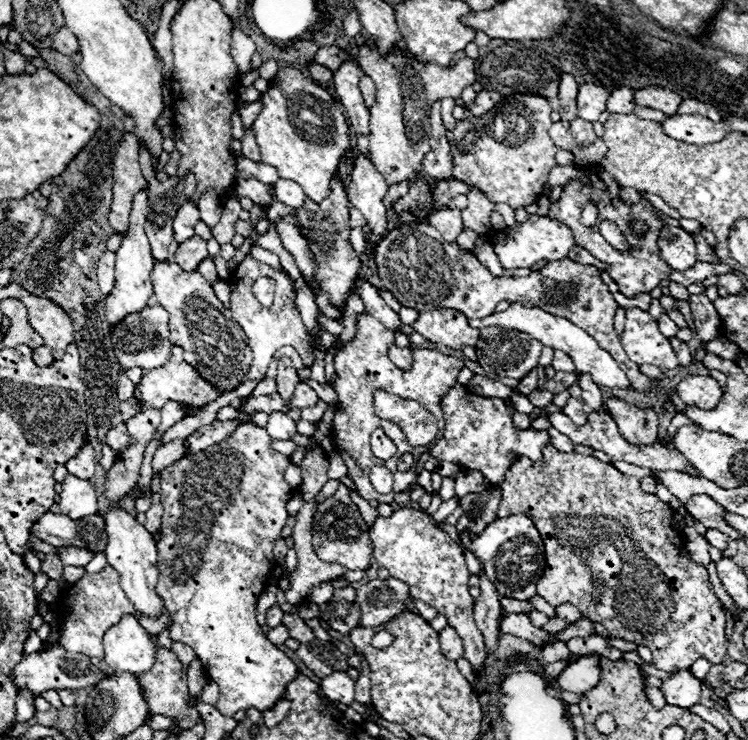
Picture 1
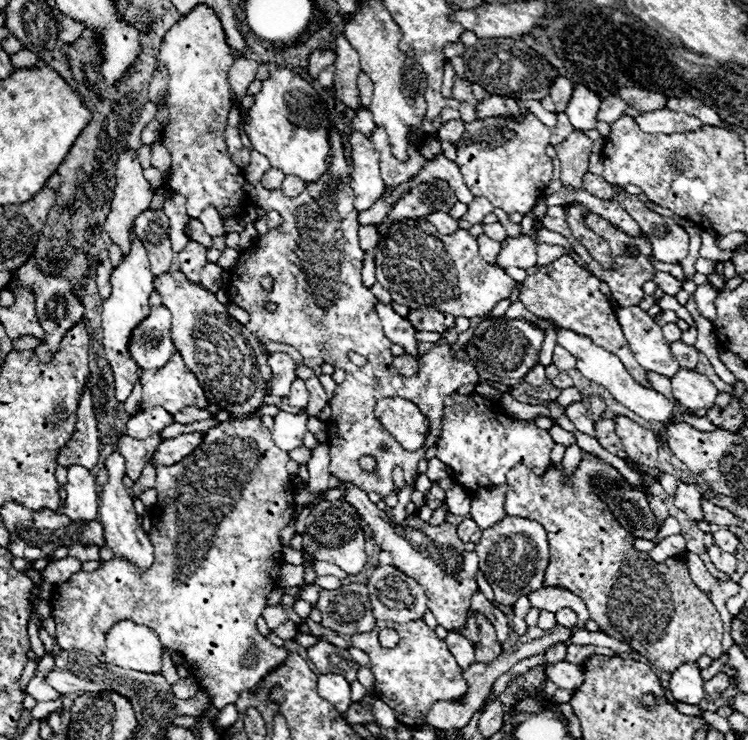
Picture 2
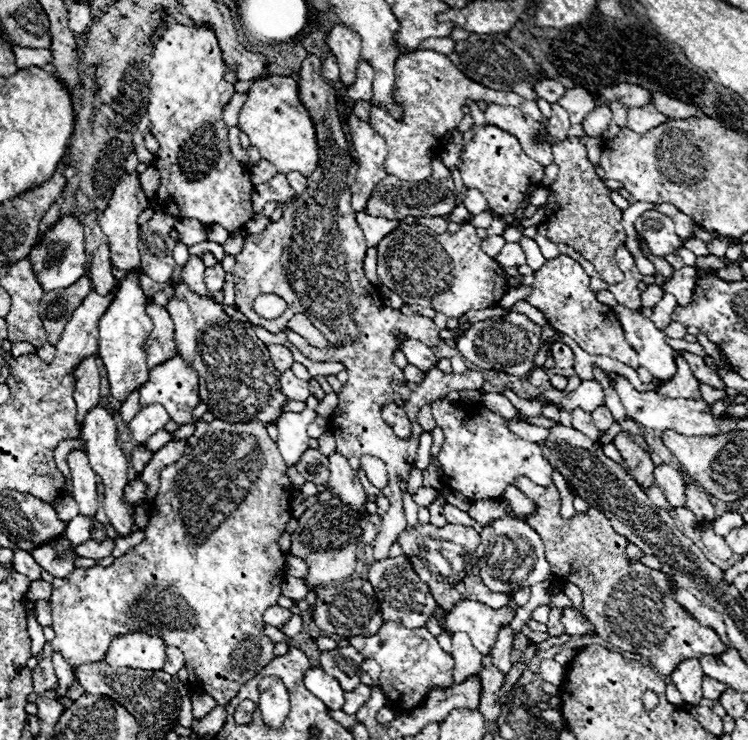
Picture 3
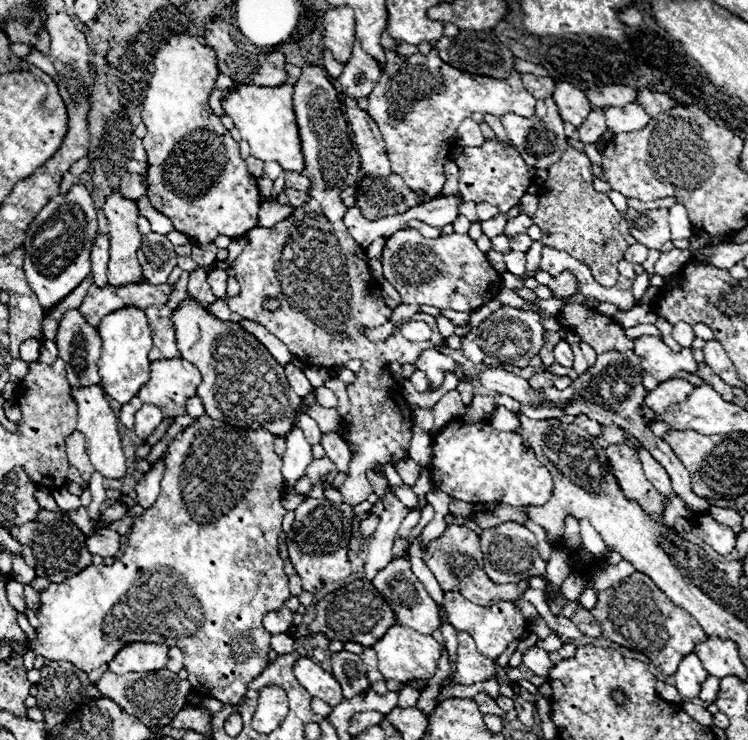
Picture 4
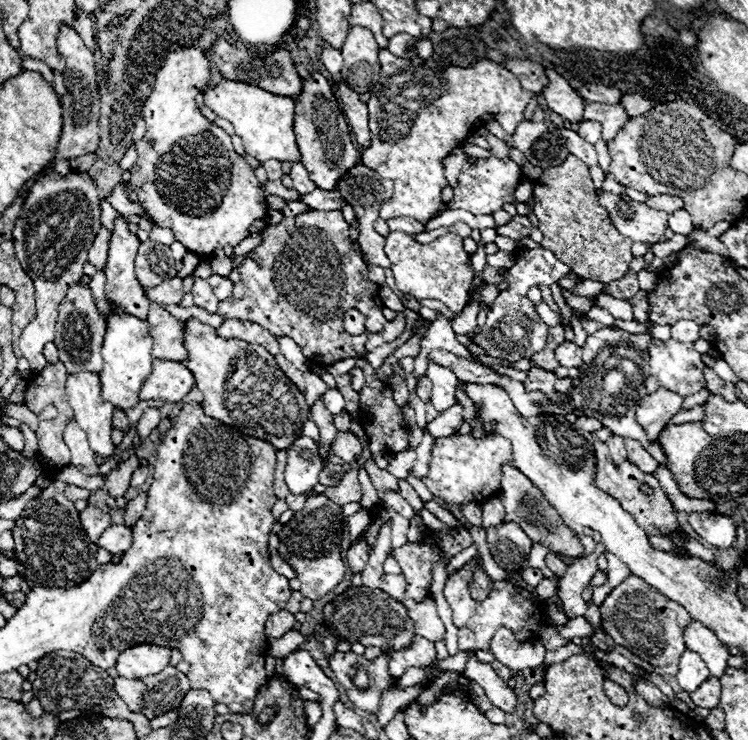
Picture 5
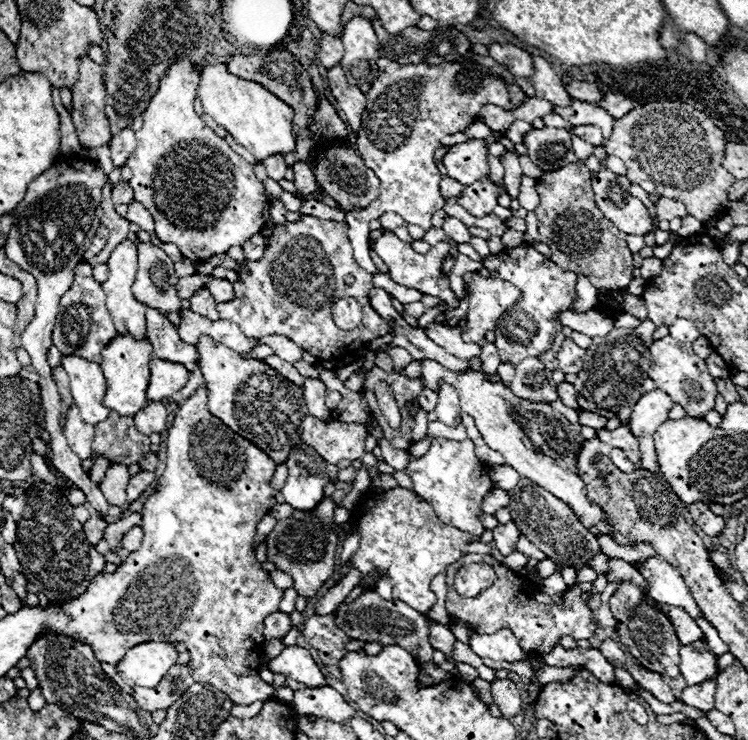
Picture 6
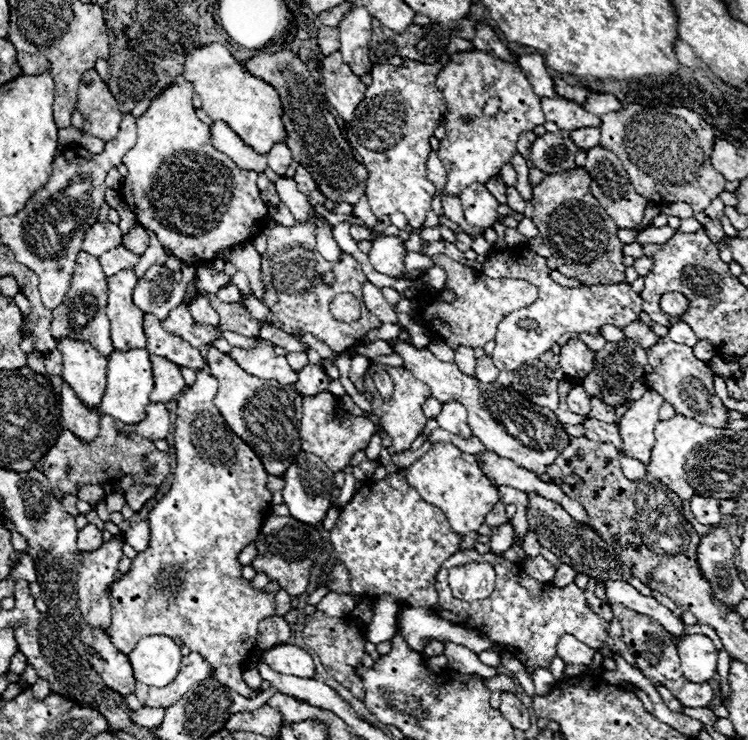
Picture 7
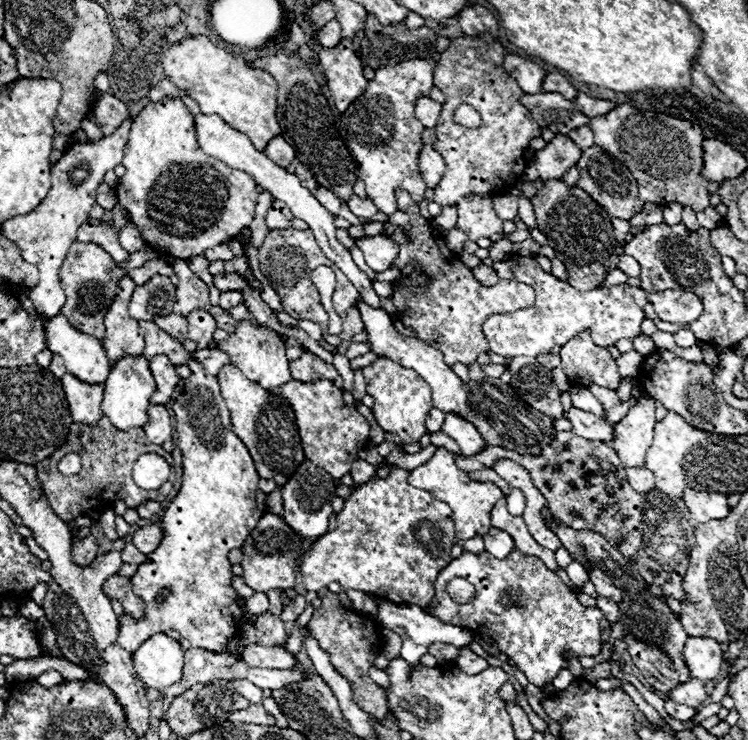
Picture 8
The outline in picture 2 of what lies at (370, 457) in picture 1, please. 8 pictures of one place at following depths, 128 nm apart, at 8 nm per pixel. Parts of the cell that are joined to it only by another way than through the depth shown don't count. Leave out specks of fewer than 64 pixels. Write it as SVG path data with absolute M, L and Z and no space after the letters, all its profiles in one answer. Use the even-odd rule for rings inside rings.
M330 126L330 130L328 130L328 142L330 142L330 154L328 154L328 158L326 158L326 172L316 180L316 182L310 182L308 184L308 188L300 194L300 196L296 196L296 198L288 198L288 196L284 196L280 190L274 190L274 192L270 192L270 190L266 190L266 188L262 188L262 184L246 184L244 186L244 190L248 192L248 196L252 196L252 198L258 198L258 204L262 206L262 208L272 208L272 210L278 210L280 212L280 216L282 216L282 224L277 229L271 229L268 231L267 234L263 236L259 236L254 240L254 244L250 246L250 248L246 248L246 250L242 250L240 252L240 256L238 256L238 262L236 262L236 268L234 268L234 278L236 278L236 282L232 282L232 278L230 278L230 284L236 288L236 290L228 290L228 296L230 296L230 302L234 302L236 306L240 306L240 308L244 308L248 314L250 314L250 322L246 324L246 328L254 334L257 341L260 343L261 352L270 356L262 340L266 339L272 342L284 342L284 344L290 344L290 346L294 346L300 354L302 354L302 358L304 358L304 364L306 366L322 366L324 364L324 360L328 362L328 364L332 364L334 368L342 368L344 372L346 372L346 380L342 382L342 384L338 384L337 389L334 392L334 400L331 402L331 409L332 409L332 416L328 418L328 438L332 440L332 442L328 442L330 444L330 472L336 476L336 478L344 478L344 480L352 480L356 486L360 486L360 488L364 488L364 492L378 492L378 494L390 494L392 490L394 490L394 484L392 484L392 470L396 468L396 466L402 466L404 468L404 478L406 478L406 486L398 492L398 504L396 504L396 508L394 508L394 512L392 512L392 522L394 524L400 524L402 520L406 520L406 512L404 512L404 508L406 508L406 504L410 502L410 492L412 492L412 488L414 488L414 480L418 478L418 462L426 456L426 450L438 440L438 436L440 436L440 428L442 428L442 410L444 410L444 398L446 396L450 396L452 392L456 392L460 386L464 386L464 384L478 384L480 382L480 376L478 376L478 372L476 372L476 368L470 364L470 362L462 362L462 360L458 360L458 358L454 358L452 356L452 350L450 350L450 346L448 344L442 344L442 346L434 346L428 354L422 354L420 356L420 372L416 374L416 376L400 376L398 372L396 372L396 368L392 366L392 354L390 354L390 346L392 346L392 342L384 336L384 330L382 330L382 324L380 324L380 316L376 314L376 310L374 310L374 306L376 306L376 298L374 298L374 294L370 292L370 288L366 288L364 284L362 284L362 260L364 260L364 250L360 248L360 238L358 238L358 228L360 228L360 222L358 222L358 212L356 212L356 208L352 206L354 204L354 192L352 192L352 188L350 188L350 174L352 174L352 166L348 164L348 160L346 160L346 156L344 156L344 146L342 146L342 140L340 140L340 134L338 134L338 130L334 128L334 126ZM266 274L270 274L272 278L274 278L274 288L272 290L264 290L262 286L260 286L260 280L262 280L262 276L266 276ZM268 300L272 300L272 302L276 302L278 304L278 310L272 314L272 312L264 312L264 302L268 302ZM348 350L354 350L356 354L360 354L360 356L364 356L366 358L366 364L364 366L356 366L356 364L352 364L348 358L346 358L346 352ZM388 396L398 396L398 398L406 398L406 400L410 400L410 402L414 402L418 408L420 408L420 412L426 416L426 418L430 418L430 434L428 434L428 438L426 438L426 444L422 446L422 448L418 448L418 450L414 450L414 452L408 452L408 450L404 450L396 440L394 440L394 436L388 432L388 430L378 430L378 420L376 420L376 416L374 416L374 406L376 406L376 402L378 400L382 400L382 398L388 398ZM364 454L370 454L370 456L374 456L376 460L378 460L378 476L380 476L380 480L376 478L376 474L368 474L368 472L364 472L360 466L358 466L358 458L360 456L364 456Z

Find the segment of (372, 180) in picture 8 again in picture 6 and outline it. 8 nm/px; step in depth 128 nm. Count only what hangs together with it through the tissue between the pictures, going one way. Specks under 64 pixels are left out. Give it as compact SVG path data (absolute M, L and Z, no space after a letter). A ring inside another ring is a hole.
M378 60L378 78L374 80L374 84L382 84L384 92L368 92L368 102L366 102L366 110L362 112L362 126L356 132L356 150L360 154L360 158L366 162L366 166L378 176L380 180L380 196L370 202L366 208L362 210L352 210L346 212L346 222L348 222L348 240L352 244L354 250L354 258L360 266L364 266L364 270L368 270L370 274L376 274L378 268L374 266L372 258L370 258L370 246L368 246L368 222L374 218L380 218L384 212L398 212L406 222L420 226L422 230L430 230L432 228L432 216L444 208L444 198L440 194L438 182L442 180L440 170L436 168L432 154L436 148L440 148L440 140L446 134L454 134L460 132L464 126L472 124L478 118L478 112L484 104L496 104L504 110L510 108L510 98L508 98L508 90L506 86L496 80L490 78L484 82L484 88L478 94L462 94L454 88L454 76L460 68L474 64L474 62L464 62L464 64L438 64L438 66L430 66L430 64L392 64L392 60Z

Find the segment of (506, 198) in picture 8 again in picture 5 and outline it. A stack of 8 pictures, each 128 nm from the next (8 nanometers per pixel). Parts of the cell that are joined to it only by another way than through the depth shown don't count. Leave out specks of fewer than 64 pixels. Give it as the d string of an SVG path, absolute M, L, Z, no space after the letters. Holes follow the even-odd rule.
M488 136L488 144L490 144L490 156L494 156L494 158L498 158L498 160L506 160L508 158L508 146L506 146L506 142L504 140L500 140L500 138L496 138L496 136Z

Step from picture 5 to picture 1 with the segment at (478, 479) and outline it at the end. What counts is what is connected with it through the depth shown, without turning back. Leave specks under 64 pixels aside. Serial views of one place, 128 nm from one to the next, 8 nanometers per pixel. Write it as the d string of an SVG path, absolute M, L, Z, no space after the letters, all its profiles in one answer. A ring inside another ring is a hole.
M456 384L456 388L442 398L442 412L446 418L444 434L430 454L440 462L454 462L468 472L478 470L490 484L504 482L504 474L516 458L525 456L532 462L540 462L543 448L551 441L545 430L516 428L512 422L512 412L504 406L502 398L472 394L462 384Z

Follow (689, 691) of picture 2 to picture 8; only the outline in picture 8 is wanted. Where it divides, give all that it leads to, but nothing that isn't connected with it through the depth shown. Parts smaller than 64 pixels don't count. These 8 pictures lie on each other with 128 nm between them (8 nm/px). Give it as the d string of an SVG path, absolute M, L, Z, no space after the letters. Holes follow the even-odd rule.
M690 638L684 646L684 660L694 678L706 682L718 676L720 666L724 662L720 642L712 638Z

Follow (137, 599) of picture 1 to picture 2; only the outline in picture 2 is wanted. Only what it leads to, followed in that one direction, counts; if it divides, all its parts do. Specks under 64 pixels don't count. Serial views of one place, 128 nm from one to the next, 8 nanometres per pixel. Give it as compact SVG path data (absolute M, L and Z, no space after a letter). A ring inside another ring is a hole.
M110 454L104 460L104 468L108 472L108 484L104 484L102 494L100 494L100 510L98 510L98 520L104 526L104 536L106 536L106 546L114 550L116 556L126 556L132 564L140 568L150 568L154 562L154 550L148 540L148 534L142 530L138 522L138 514L132 504L132 496L126 492L124 486L124 476L126 476L126 464L120 454Z

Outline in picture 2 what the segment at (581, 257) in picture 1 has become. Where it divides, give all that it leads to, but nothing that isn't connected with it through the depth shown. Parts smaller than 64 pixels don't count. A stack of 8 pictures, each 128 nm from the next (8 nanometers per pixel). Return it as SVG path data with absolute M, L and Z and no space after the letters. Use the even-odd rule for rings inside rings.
M534 218L533 225L536 227L538 239L541 242L547 243L547 244L560 245L566 248L567 252L574 252L572 246L570 246L566 238L564 238L562 235L556 232L552 232L544 228L542 230L536 218Z

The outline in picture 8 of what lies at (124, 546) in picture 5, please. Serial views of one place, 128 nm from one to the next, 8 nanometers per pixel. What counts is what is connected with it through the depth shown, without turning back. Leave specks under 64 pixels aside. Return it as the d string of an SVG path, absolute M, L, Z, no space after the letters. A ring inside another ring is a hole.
M160 522L148 524L148 526L140 528L140 530L132 536L132 544L134 544L140 552L150 554L150 552L154 552L154 550L158 548L158 544L164 540L164 534L166 534L166 532L164 532L164 528L162 528Z

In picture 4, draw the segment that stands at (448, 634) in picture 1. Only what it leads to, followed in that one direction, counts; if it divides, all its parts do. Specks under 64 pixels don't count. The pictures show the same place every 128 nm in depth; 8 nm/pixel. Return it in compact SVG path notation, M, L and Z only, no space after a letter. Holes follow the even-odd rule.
M458 632L458 666L456 680L460 684L476 684L496 678L496 664L490 658L484 658L468 632Z

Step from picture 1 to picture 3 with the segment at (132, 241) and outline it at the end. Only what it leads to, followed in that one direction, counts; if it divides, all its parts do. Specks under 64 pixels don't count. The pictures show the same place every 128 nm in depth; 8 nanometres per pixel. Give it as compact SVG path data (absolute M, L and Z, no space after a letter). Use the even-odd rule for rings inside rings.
M130 272L128 278L120 280L118 294L116 294L114 302L110 304L108 312L104 312L104 316L98 322L98 330L100 330L98 354L108 372L110 394L118 402L124 402L134 390L138 390L140 384L144 384L148 380L148 364L146 364L144 344L152 332L152 320L146 314L144 300L146 300L146 294L142 292L142 288L138 284L136 272Z

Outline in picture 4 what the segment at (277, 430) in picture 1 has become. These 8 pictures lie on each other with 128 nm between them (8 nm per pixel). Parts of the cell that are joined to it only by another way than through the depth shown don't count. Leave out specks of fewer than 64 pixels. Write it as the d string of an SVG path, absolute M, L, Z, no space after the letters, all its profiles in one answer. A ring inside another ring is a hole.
M306 366L304 374L308 376L308 380L314 388L320 388L330 378L330 372L326 368L318 368L318 366ZM298 426L292 428L292 432L286 436L286 450L282 456L282 476L284 484L288 488L294 488L296 482L306 474L306 468L312 464L312 446L306 442L302 430Z

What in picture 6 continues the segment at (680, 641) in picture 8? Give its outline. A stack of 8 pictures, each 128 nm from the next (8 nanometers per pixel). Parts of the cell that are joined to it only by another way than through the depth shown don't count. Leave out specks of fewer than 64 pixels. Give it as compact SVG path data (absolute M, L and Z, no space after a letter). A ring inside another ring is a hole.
M522 478L520 486L516 490L510 490L510 494L512 494L512 500L508 506L512 510L512 520L518 524L522 534L538 550L542 550L548 558L552 558L560 566L572 566L576 570L590 566L598 574L608 574L610 556L600 552L600 544L598 544L596 536L578 522L574 512L562 500L558 500L556 496L552 496L550 492L546 492L544 488L540 488L536 482L532 482L528 478Z

